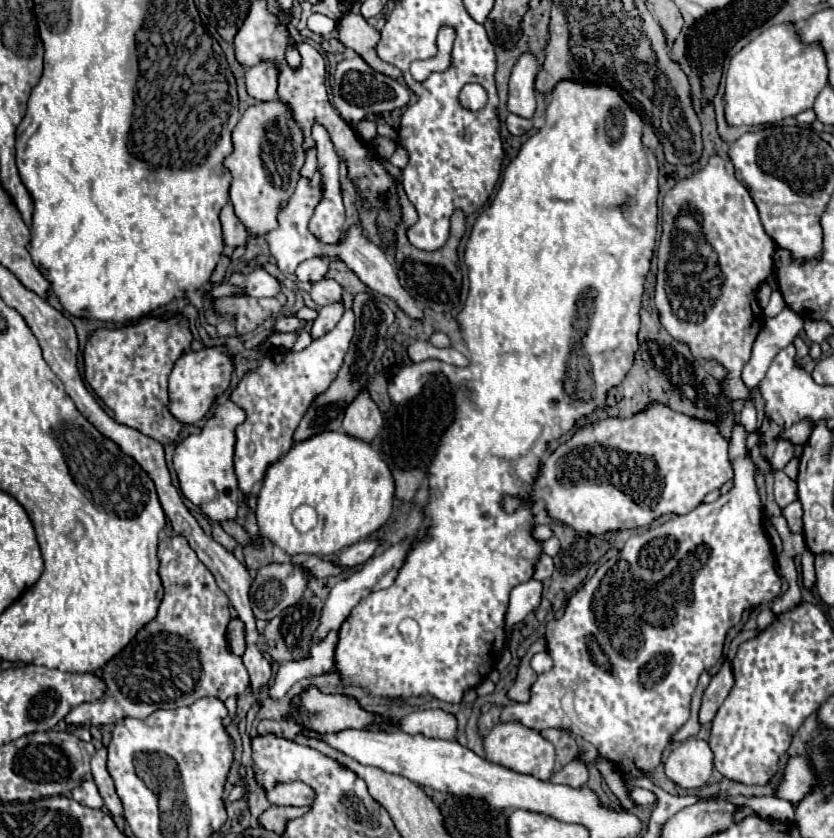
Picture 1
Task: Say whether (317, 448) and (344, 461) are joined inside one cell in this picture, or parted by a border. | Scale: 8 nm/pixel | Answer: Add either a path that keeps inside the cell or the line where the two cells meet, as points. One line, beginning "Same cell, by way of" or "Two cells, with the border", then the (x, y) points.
Same cell, by way of (330, 458)

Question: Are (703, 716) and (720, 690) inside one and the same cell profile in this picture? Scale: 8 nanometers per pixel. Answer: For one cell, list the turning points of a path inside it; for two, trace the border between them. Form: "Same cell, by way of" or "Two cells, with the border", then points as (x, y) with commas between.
Same cell, by way of (712, 703)

